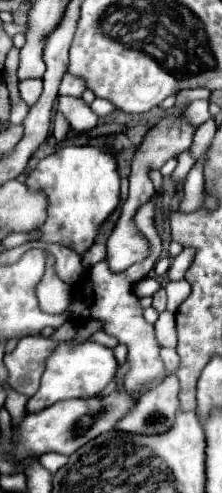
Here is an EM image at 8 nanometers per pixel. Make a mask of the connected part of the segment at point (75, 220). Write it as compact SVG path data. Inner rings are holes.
M88 144L88 146L78 146L74 150L70 150L70 146L62 146L52 156L38 162L36 170L30 172L30 176L26 178L26 184L28 184L28 188L42 190L48 196L48 218L42 224L42 228L38 228L38 230L42 230L42 240L58 242L62 246L76 250L78 254L82 254L86 248L90 248L94 244L94 238L98 234L100 224L110 216L110 212L120 202L118 164L116 164L114 152L108 146Z

